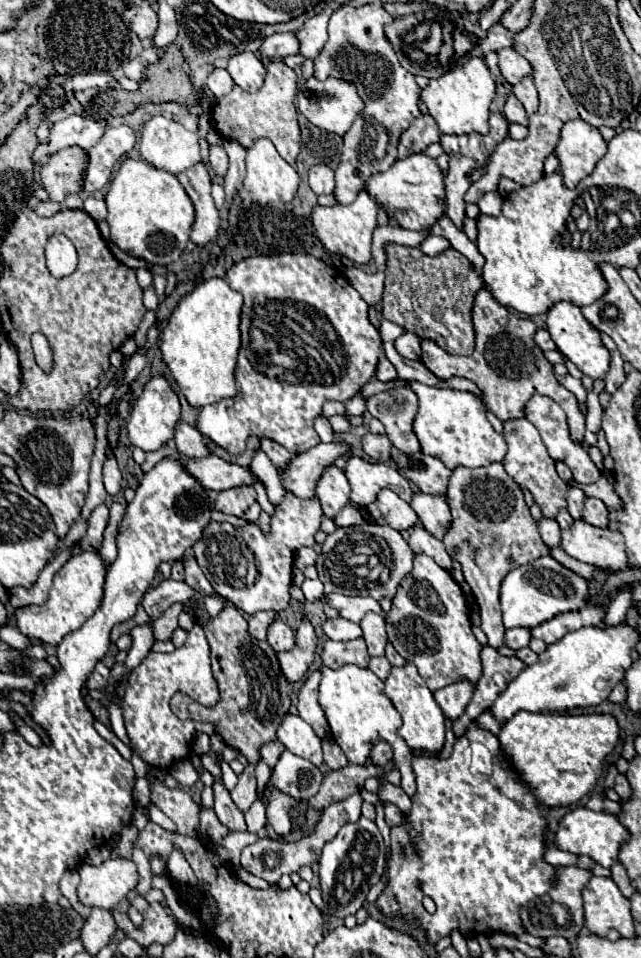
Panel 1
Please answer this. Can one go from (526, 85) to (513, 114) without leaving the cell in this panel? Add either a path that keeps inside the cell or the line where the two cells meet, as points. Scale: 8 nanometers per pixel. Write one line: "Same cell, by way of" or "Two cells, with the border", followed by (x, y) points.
Two cells, with the border (514, 94), (518, 98), (518, 101), (520, 101), (521, 106), (524, 106), (524, 109), (526, 110), (526, 113), (529, 116)

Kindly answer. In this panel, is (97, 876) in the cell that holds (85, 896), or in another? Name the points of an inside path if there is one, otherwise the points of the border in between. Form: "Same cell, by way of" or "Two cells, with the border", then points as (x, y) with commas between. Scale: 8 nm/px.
Same cell, by way of (82, 894)

